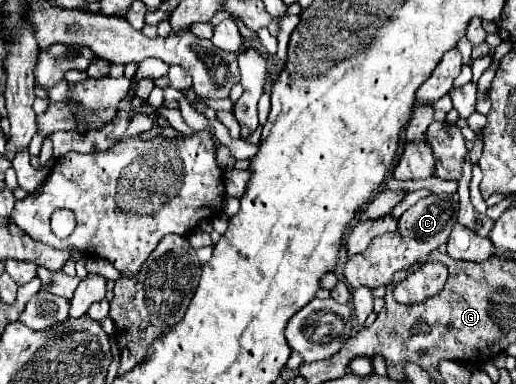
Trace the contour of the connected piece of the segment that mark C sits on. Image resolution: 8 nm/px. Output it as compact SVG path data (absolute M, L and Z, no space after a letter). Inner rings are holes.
M429 195L419 199L413 207L409 207L403 217L397 223L397 231L395 233L385 233L377 239L373 239L373 243L359 255L353 255L345 269L345 281L349 287L357 289L361 285L365 287L381 287L381 285L389 285L393 275L401 269L409 269L413 263L417 263L419 259L425 259L429 255L429 251L439 249L439 245L447 243L447 237L453 229L453 225L457 223L457 211L459 211L459 197L455 195Z

